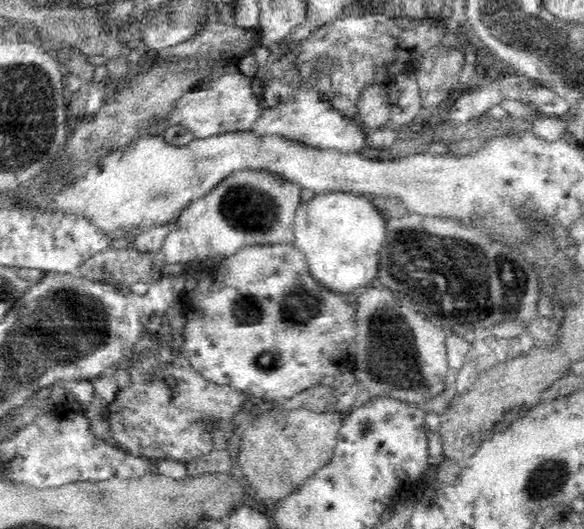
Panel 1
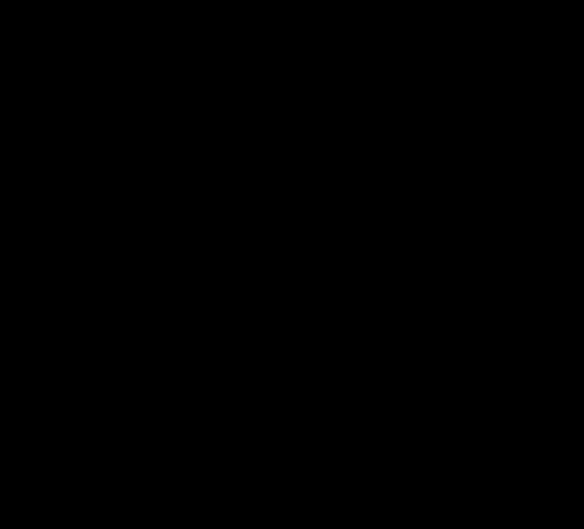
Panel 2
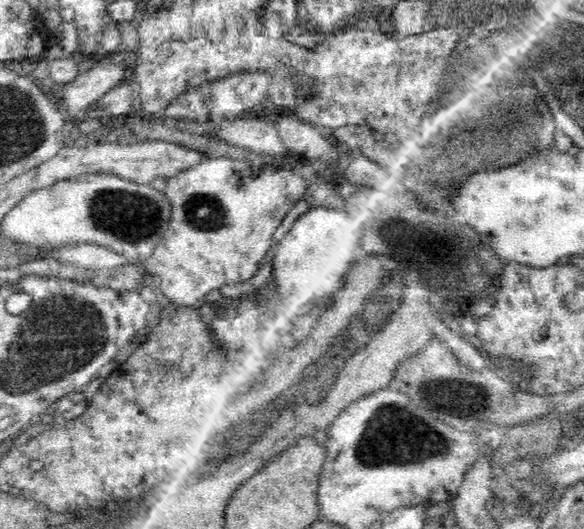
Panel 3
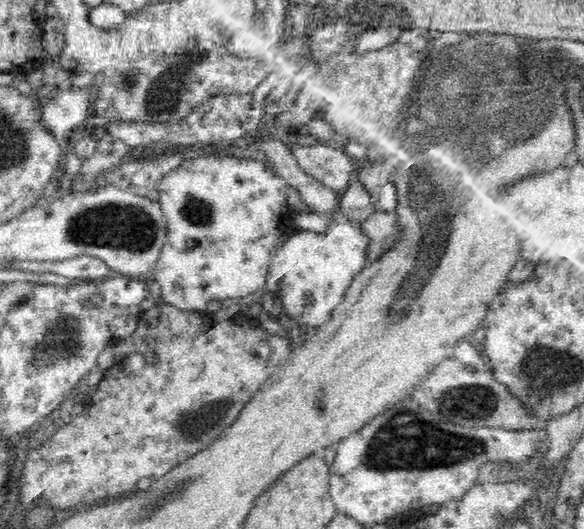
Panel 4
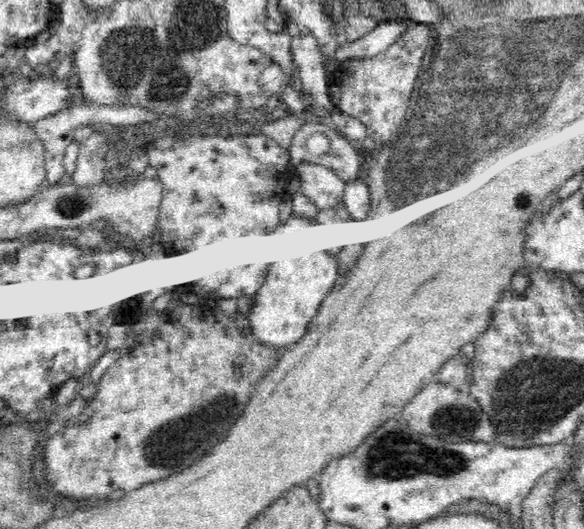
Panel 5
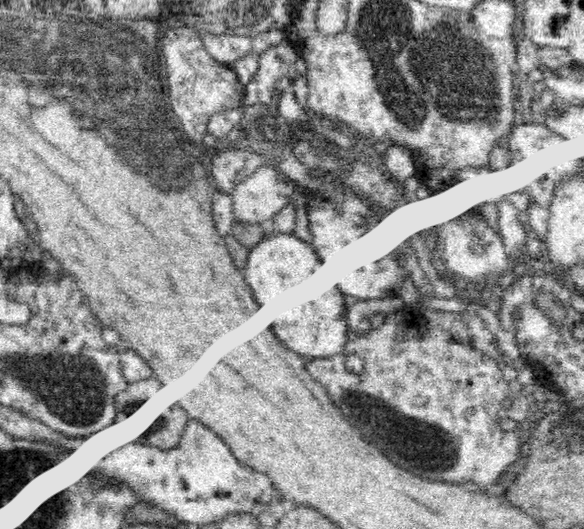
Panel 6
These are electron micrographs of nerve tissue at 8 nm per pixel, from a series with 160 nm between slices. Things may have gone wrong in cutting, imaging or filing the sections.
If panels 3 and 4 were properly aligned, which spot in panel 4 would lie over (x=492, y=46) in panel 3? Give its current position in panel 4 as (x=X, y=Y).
(x=484, y=44)

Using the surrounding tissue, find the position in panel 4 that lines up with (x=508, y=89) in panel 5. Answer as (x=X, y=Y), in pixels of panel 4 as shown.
(x=489, y=96)

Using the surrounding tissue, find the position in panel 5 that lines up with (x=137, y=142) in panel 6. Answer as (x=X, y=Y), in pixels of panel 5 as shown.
(x=439, y=150)

